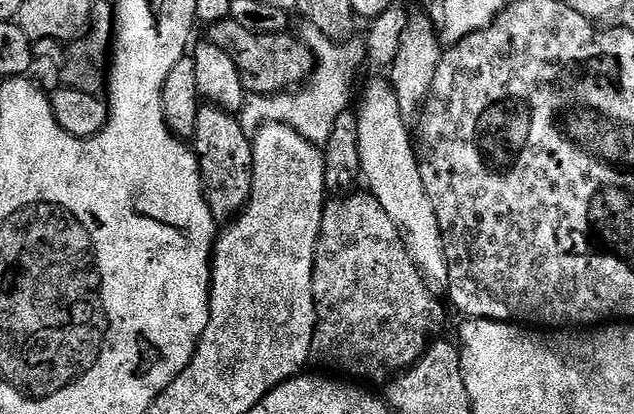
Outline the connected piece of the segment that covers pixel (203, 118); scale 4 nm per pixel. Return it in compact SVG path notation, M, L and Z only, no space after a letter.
M200 104L197 111L197 131L189 138L199 164L203 180L203 194L209 211L216 222L230 223L242 213L249 203L253 191L253 147L252 138L243 130L238 116L227 113L221 107Z

